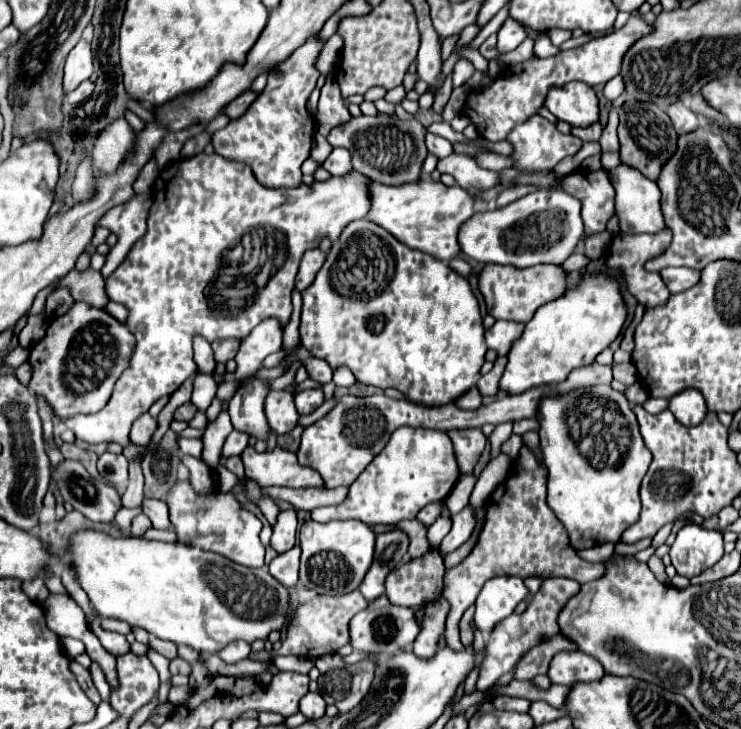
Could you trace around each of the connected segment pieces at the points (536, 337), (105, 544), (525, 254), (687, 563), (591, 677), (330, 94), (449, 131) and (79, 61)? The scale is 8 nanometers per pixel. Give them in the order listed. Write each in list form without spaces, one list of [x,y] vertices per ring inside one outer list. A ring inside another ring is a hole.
[[[587,274],[577,288],[573,288],[565,296],[541,306],[535,312],[535,316],[525,324],[523,336],[519,336],[519,340],[515,340],[515,344],[511,346],[511,352],[507,354],[509,362],[501,376],[499,390],[503,394],[519,394],[519,392],[525,392],[535,386],[559,384],[559,382],[567,380],[571,370],[593,364],[597,354],[603,352],[617,338],[617,334],[625,322],[625,316],[627,316],[627,310],[625,310],[621,292],[619,292],[619,284],[613,278],[609,278],[607,274]]]
[[[79,530],[73,540],[71,540],[71,562],[77,570],[77,578],[81,582],[81,588],[87,592],[91,604],[95,606],[95,610],[103,616],[103,618],[117,618],[117,620],[125,620],[129,622],[131,626],[141,626],[145,628],[149,634],[161,638],[161,640],[171,640],[175,644],[183,644],[183,646],[189,646],[197,652],[207,652],[207,654],[217,654],[219,650],[223,650],[227,644],[235,642],[235,640],[243,640],[247,644],[255,642],[255,640],[267,640],[267,636],[273,632],[273,630],[283,630],[287,624],[289,624],[289,608],[291,608],[291,598],[289,598],[289,590],[283,588],[283,584],[279,584],[267,570],[263,568],[247,568],[247,566],[241,566],[241,564],[235,564],[231,560],[227,560],[225,556],[221,554],[215,554],[215,552],[205,552],[205,550],[199,550],[199,548],[193,548],[193,546],[187,546],[187,544],[179,544],[179,542],[149,542],[149,540],[143,540],[143,538],[125,538],[125,536],[119,536],[119,538],[113,538],[113,536],[107,536],[103,532],[93,532],[93,530]]]
[[[535,190],[505,208],[479,212],[459,230],[461,250],[479,262],[529,268],[537,264],[563,264],[583,238],[581,204],[563,190]]]
[[[697,524],[683,526],[677,532],[669,556],[677,574],[693,578],[723,558],[723,536]]]
[[[559,652],[557,658],[551,660],[549,680],[553,684],[565,684],[573,688],[579,682],[597,682],[605,676],[603,666],[583,652]]]
[[[327,76],[325,86],[321,88],[315,120],[317,133],[323,136],[327,136],[331,128],[351,120],[351,114],[339,92],[339,84],[335,84],[333,76]]]
[[[435,122],[435,124],[431,124],[427,130],[433,132],[433,134],[439,134],[439,136],[443,136],[443,138],[447,138],[449,142],[461,142],[461,140],[467,140],[463,134],[453,132],[453,128],[451,128],[447,122]]]
[[[81,40],[67,56],[65,62],[65,78],[63,78],[63,92],[67,96],[67,92],[71,92],[71,88],[77,88],[83,80],[91,78],[93,74],[93,54],[91,54],[91,46]]]

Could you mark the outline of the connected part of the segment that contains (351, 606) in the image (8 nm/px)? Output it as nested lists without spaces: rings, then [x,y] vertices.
[[[359,590],[343,594],[343,596],[315,596],[307,604],[299,606],[295,610],[295,616],[291,620],[287,638],[283,640],[283,646],[279,650],[251,654],[251,660],[269,660],[275,656],[303,655],[312,659],[323,654],[337,654],[345,644],[349,644],[349,622],[351,618],[367,608],[367,600],[361,596]]]

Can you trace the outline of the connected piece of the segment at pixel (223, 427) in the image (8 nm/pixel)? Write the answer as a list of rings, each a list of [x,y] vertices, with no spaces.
[[[221,412],[203,433],[203,454],[201,458],[211,464],[213,468],[217,468],[219,464],[219,456],[221,456],[221,448],[225,444],[225,438],[229,436],[229,432],[233,430],[231,420],[227,416],[227,412]]]

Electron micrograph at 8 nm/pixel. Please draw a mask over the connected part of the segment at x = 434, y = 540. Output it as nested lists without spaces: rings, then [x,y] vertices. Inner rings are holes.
[[[439,518],[428,528],[427,540],[429,540],[429,546],[431,548],[437,548],[443,540],[443,536],[451,530],[452,521],[449,518]]]

